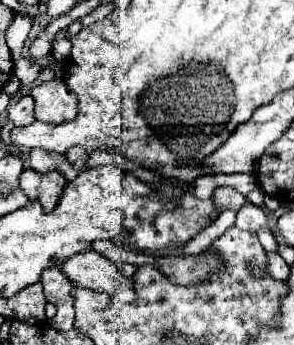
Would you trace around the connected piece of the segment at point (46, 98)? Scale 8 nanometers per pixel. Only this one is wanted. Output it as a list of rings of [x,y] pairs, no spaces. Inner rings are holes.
[[[58,78],[34,86],[30,96],[36,104],[36,120],[40,122],[62,124],[66,120],[74,120],[78,114],[76,96]]]

